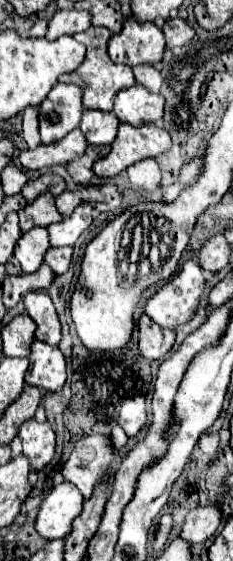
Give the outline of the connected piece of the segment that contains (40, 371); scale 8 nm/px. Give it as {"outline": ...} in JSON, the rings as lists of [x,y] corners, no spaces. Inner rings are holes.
{"outline":[[[34,341],[26,383],[46,391],[60,391],[66,383],[66,359],[62,351],[48,343]]]}

